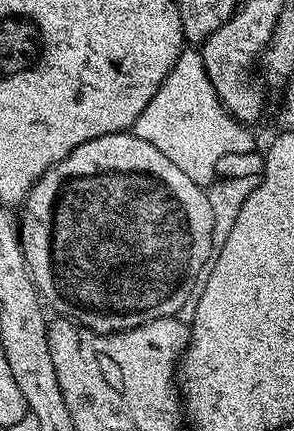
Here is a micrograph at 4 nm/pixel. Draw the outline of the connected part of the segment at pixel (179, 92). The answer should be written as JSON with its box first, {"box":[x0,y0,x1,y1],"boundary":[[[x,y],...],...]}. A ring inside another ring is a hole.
{"box":[133,47,255,187],"boundary":[[[194,47],[183,48],[182,54],[176,59],[172,71],[160,83],[160,91],[152,95],[152,103],[140,111],[140,119],[136,119],[133,132],[144,143],[152,143],[156,151],[160,151],[171,163],[176,163],[192,183],[206,187],[215,180],[214,168],[224,155],[244,155],[255,152],[254,137],[249,133],[247,126],[235,120],[224,106],[222,100],[216,95],[212,87],[212,79],[208,79],[208,71],[204,71],[204,59],[201,52]]]}

